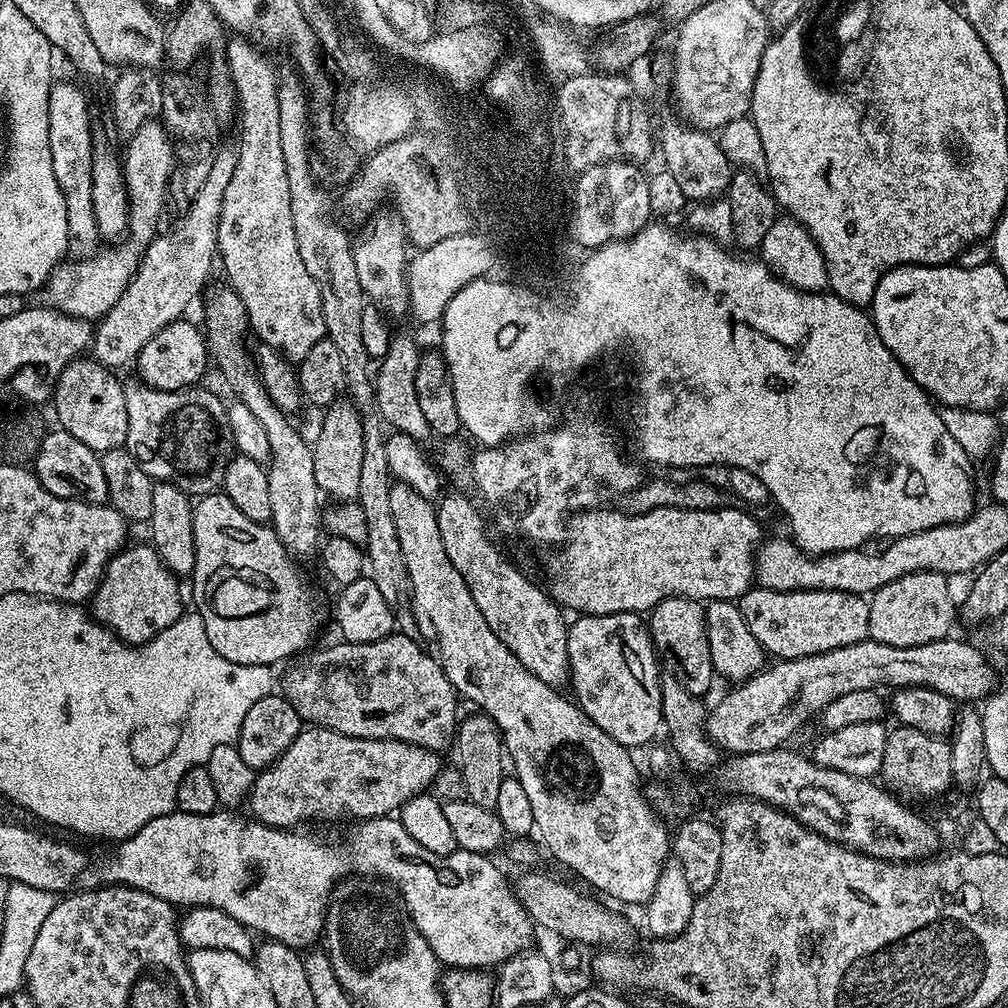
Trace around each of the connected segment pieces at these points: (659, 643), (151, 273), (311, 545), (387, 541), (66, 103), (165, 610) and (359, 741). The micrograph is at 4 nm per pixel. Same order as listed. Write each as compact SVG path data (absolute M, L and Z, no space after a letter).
M667 596L650 613L650 631L656 652L663 659L664 656L668 659L667 667L675 672L682 686L698 697L705 695L704 691L711 686L712 676L714 677L710 642L706 638L704 609L705 605L699 600L685 596Z
M232 145L222 147L209 161L206 178L193 193L192 210L168 233L159 233L141 255L131 281L118 302L103 315L94 330L93 359L104 367L119 368L139 357L142 346L170 322L187 312L188 293L208 280L208 272L217 253L217 226L226 188L237 168L238 150Z
M266 389L260 392L260 396L248 396L248 392L240 392L235 396L235 399L248 406L251 413L262 422L262 427L266 430L266 435L269 439L271 457L266 469L269 478L270 498L272 499L271 527L276 529L276 535L283 540L284 546L288 549L289 553L297 554L296 552L312 551L312 553L315 553L322 540L322 535L320 536L320 532L322 533L322 504L316 501L318 489L316 487L316 479L314 478L313 445L309 441L307 444L296 433L295 426L288 421L291 419L289 419L285 412L278 410L278 406L271 404L272 399Z
M363 444L361 481L356 500L363 508L367 526L364 549L368 574L378 590L381 591L386 604L390 606L397 629L403 635L413 635L417 631L417 627L411 607L409 575L406 574L402 546L399 545L394 516L390 511L390 490L393 483L394 478L389 470L389 462L386 461L385 444Z
M57 79L50 90L48 103L50 114L50 162L54 166L54 178L58 178L58 186L66 202L66 218L68 219L68 238L71 251L86 254L91 251L90 246L98 240L96 230L96 215L94 214L94 194L92 193L92 116L88 113L88 100L84 92L76 84L68 80Z
M151 543L125 546L104 567L104 577L90 597L90 612L126 644L139 646L185 615L178 576L164 563Z
M305 727L275 764L257 775L246 808L261 824L283 830L295 829L295 824L303 820L328 820L331 816L391 816L408 799L400 794L398 760L388 758L388 740L354 738L329 728Z

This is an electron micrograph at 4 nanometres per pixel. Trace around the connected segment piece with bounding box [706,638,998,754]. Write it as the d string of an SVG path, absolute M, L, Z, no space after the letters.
M945 638L926 642L922 646L886 646L874 639L854 642L838 650L826 650L813 656L799 656L793 660L777 659L776 664L765 667L754 676L743 681L716 709L708 712L706 731L708 737L721 749L730 754L772 751L785 747L787 741L808 719L819 717L830 702L850 694L854 690L880 690L883 684L888 690L898 688L932 688L950 697L953 702L983 701L997 687L996 672L988 665L988 660L972 644L964 640Z

